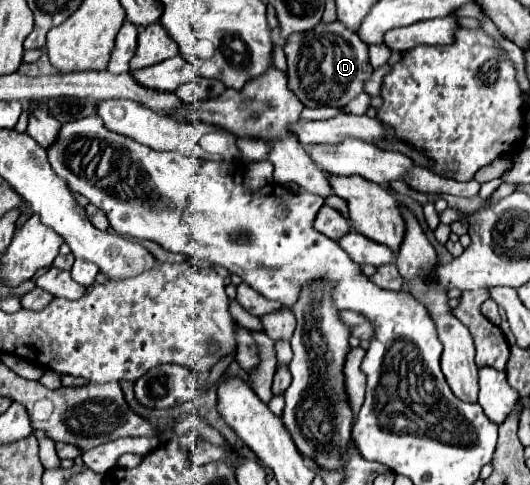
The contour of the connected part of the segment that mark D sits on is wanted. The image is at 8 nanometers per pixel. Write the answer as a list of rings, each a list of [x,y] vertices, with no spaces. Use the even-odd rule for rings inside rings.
[[[340,21],[334,23],[320,23],[312,33],[296,33],[296,37],[288,37],[286,45],[286,59],[288,59],[288,77],[292,91],[300,97],[300,101],[306,107],[344,107],[348,105],[356,95],[364,91],[364,83],[372,77],[372,65],[368,63],[368,45],[358,37],[358,33],[352,33],[346,29]]]

